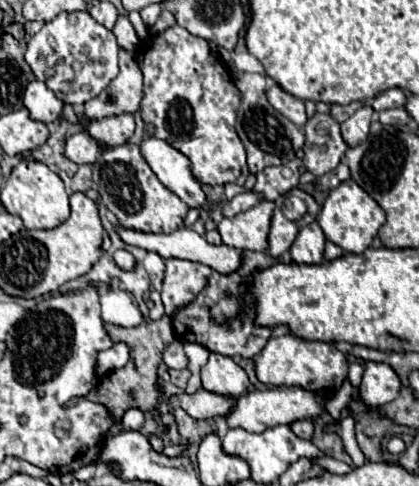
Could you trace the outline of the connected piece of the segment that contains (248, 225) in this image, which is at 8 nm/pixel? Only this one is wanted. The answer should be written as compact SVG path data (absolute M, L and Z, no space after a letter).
M263 200L259 206L253 206L247 212L241 212L233 218L223 218L223 222L219 224L223 242L241 250L267 250L273 210L275 204Z

